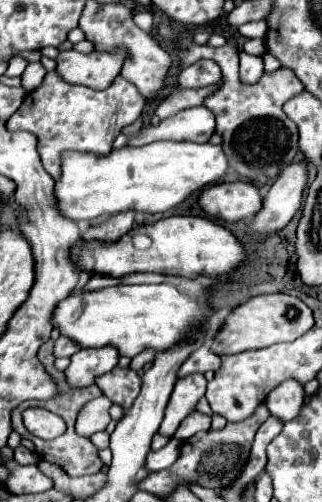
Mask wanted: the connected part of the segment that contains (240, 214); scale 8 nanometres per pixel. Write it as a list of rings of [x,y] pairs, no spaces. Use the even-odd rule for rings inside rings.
[[[221,183],[203,189],[199,197],[201,209],[221,221],[239,221],[253,217],[261,209],[261,191],[253,183]]]

